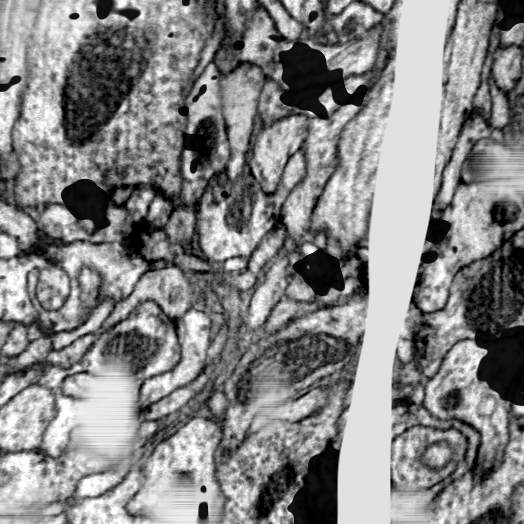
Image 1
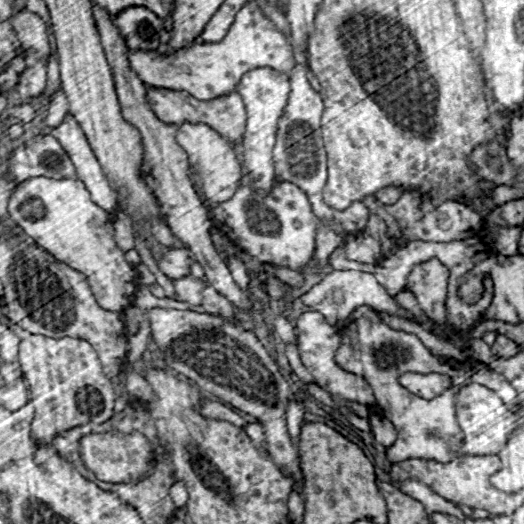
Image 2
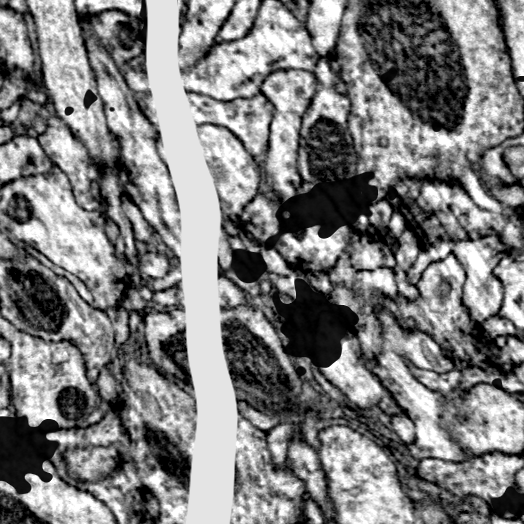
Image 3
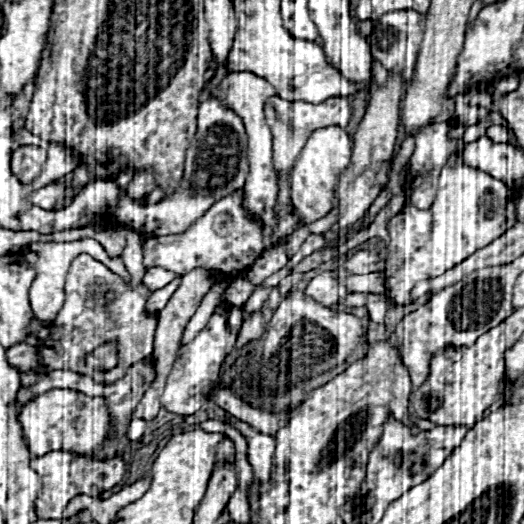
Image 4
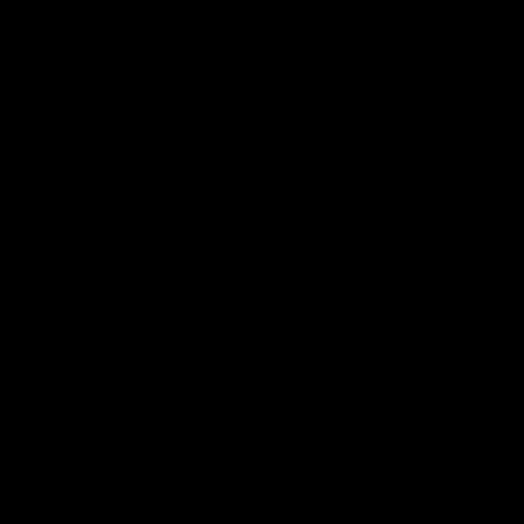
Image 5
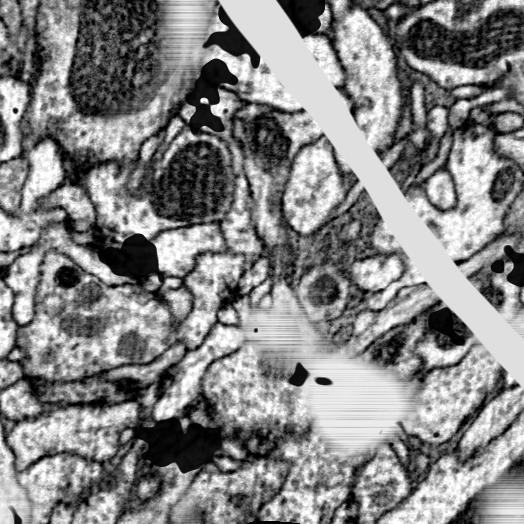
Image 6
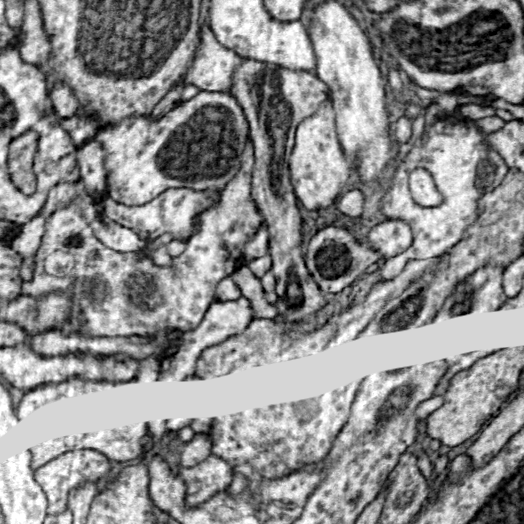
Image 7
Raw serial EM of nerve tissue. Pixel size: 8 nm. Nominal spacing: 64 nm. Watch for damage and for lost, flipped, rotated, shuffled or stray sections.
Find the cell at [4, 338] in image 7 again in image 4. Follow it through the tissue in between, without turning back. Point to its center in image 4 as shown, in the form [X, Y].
[24, 358]

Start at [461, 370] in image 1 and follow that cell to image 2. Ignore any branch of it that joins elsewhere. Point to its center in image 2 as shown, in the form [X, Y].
[66, 383]

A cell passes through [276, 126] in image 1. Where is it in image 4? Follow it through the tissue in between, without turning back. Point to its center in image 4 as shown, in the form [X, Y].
[313, 183]

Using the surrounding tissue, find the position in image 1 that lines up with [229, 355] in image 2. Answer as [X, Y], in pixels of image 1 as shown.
[281, 353]

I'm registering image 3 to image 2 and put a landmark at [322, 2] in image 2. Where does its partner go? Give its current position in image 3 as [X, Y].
[347, 0]

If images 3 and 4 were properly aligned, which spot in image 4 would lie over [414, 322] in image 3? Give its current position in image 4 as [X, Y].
[122, 323]

